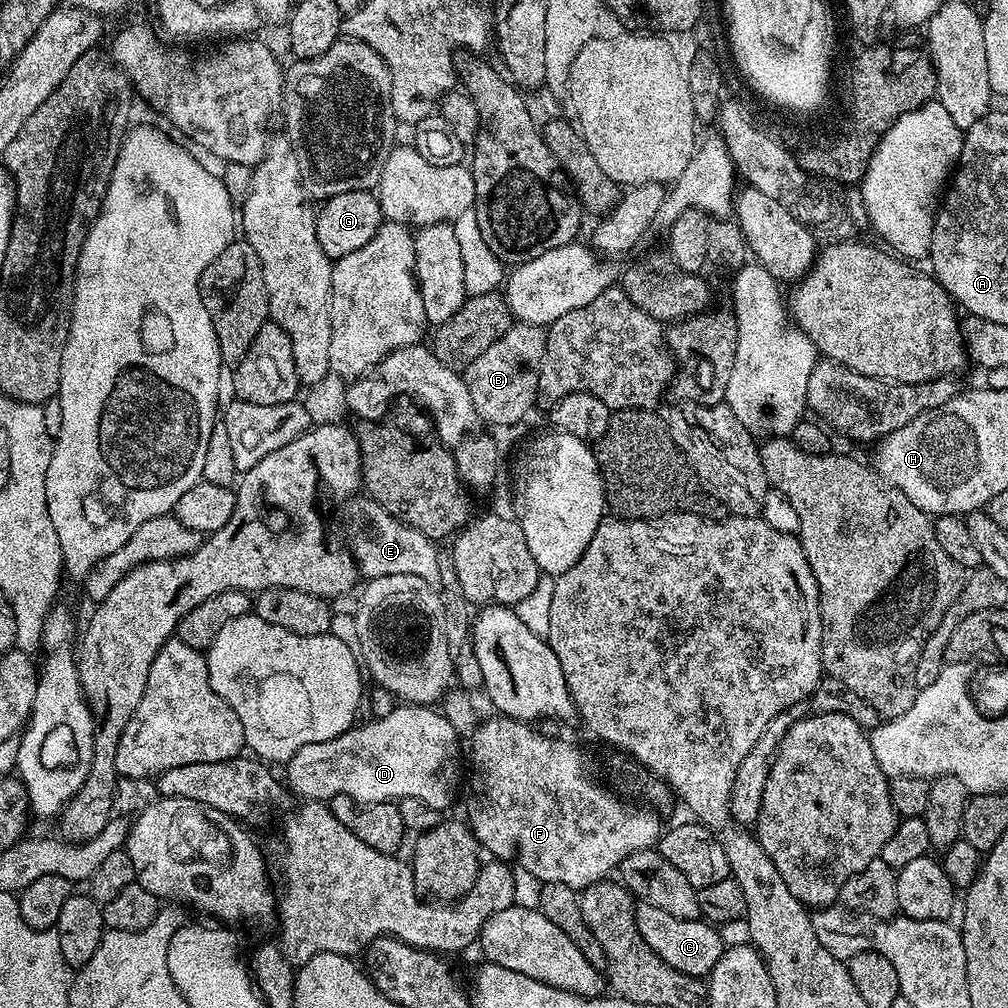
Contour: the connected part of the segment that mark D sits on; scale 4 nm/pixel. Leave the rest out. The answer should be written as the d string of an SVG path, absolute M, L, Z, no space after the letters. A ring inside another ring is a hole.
M396 706L393 707L385 716L376 716L372 718L369 724L363 722L346 729L338 738L330 738L326 742L310 742L310 746L302 746L294 755L286 761L288 768L288 784L304 800L318 800L321 802L330 802L335 796L349 796L354 798L360 804L377 804L378 802L398 802L402 798L422 798L426 806L434 806L441 810L447 810L456 800L456 787L460 784L460 744L461 737L457 736L454 726L444 717L443 711L437 710L432 706Z

